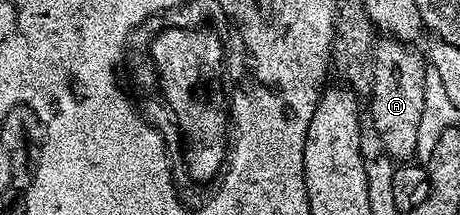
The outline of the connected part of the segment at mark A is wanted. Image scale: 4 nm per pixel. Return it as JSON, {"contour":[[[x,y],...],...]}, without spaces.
{"contour":[[[391,36],[377,37],[372,56],[372,126],[384,145],[383,153],[393,160],[408,160],[416,153],[418,144],[418,124],[422,120],[422,100],[426,88],[425,59],[415,54],[413,47],[406,42],[399,42]]]}

